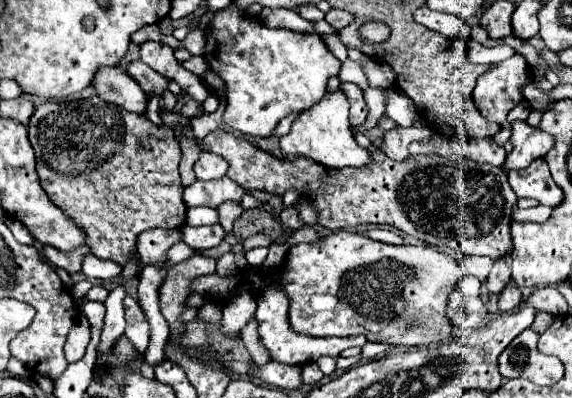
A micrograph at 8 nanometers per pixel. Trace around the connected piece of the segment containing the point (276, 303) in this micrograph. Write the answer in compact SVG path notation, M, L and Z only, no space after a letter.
M267 290L257 298L257 322L259 322L259 336L263 344L269 348L271 358L277 362L287 362L293 366L309 364L319 360L321 356L337 358L349 346L363 346L367 340L363 336L347 336L347 338L311 338L301 336L291 330L287 318L287 296L281 290Z

